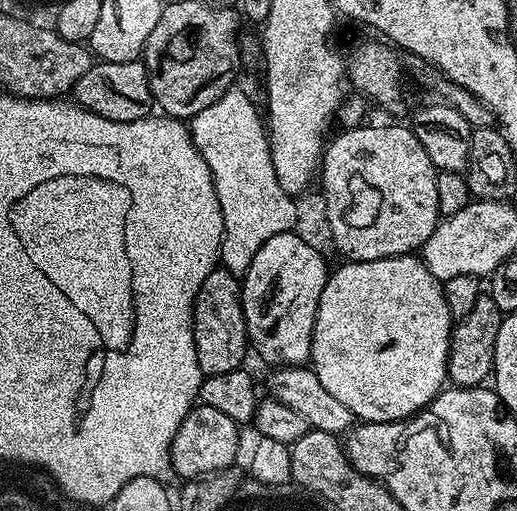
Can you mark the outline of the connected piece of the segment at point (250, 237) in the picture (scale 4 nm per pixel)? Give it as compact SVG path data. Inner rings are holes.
M233 86L231 89L229 89L228 92L224 94L220 100L217 102L213 102L213 106L205 106L205 110L201 110L201 114L197 114L196 116L192 116L189 121L189 127L191 129L191 140L192 142L197 146L197 150L203 155L205 158L205 162L209 166L209 170L211 171L211 176L215 180L215 189L217 190L217 198L221 202L221 214L223 215L223 250L221 253L221 264L222 267L228 268L232 274L238 277L244 276L247 271L249 270L249 266L253 262L253 254L257 254L257 250L261 250L261 246L265 246L265 242L269 242L269 238L273 238L273 234L281 234L282 232L290 232L292 229L296 227L295 223L299 220L299 208L297 205L295 205L296 201L293 199L292 196L289 195L285 190L281 190L281 182L277 182L277 170L273 170L273 158L271 157L271 142L269 139L269 133L265 127L264 121L261 119L261 112L260 112L260 120L259 120L259 112L257 109L255 109L255 104L253 101L250 100L249 97L246 96L245 93L242 92L241 89L239 89L239 86Z

